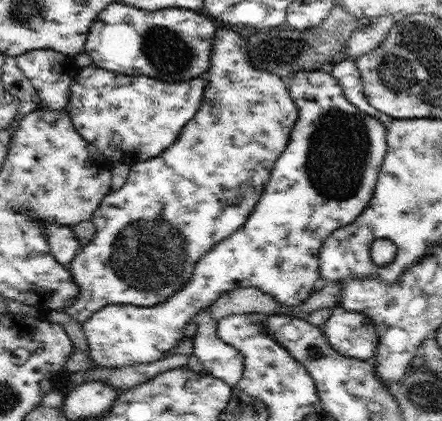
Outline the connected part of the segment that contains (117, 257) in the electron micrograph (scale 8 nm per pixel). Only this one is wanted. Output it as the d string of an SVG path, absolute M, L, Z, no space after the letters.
M217 29L209 70L204 74L209 85L205 89L203 103L201 103L201 107L195 117L188 121L188 125L181 131L177 142L163 151L161 155L141 160L130 166L128 180L125 185L122 185L121 189L109 192L101 201L100 207L97 207L91 219L95 224L96 234L85 247L78 251L75 259L67 266L73 279L77 282L79 290L78 298L69 307L64 307L62 311L71 315L79 323L82 324L84 321L89 320L93 313L108 305L131 304L137 307L153 307L157 303L163 303L174 292L178 292L183 288L192 278L196 263L216 243L227 239L230 235L233 235L234 231L239 230L248 220L248 215L253 213L253 209L257 205L266 183L269 181L275 161L278 160L278 157L289 144L290 134L297 121L299 110L297 110L297 104L289 96L289 81L283 80L281 76L277 76L277 73L253 67L253 64L249 61L247 46L243 39L245 38L239 37L235 31Z

